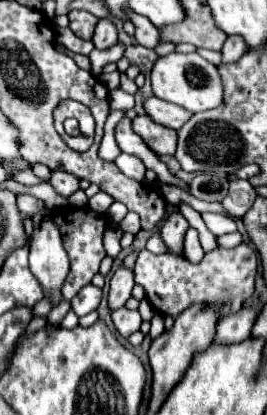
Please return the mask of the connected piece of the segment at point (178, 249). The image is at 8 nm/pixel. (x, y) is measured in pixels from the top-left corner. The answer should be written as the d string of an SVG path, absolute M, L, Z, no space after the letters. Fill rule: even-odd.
M174 212L174 214L168 216L164 226L160 228L160 236L162 236L162 240L164 240L170 254L182 256L186 230L188 230L188 220L180 212Z

